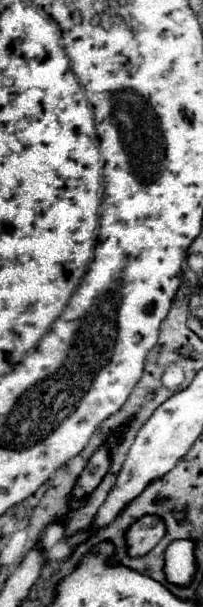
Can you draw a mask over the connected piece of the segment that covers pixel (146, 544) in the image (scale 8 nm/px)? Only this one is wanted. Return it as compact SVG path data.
M144 516L128 530L128 554L144 556L150 552L164 536L164 524L158 516Z

